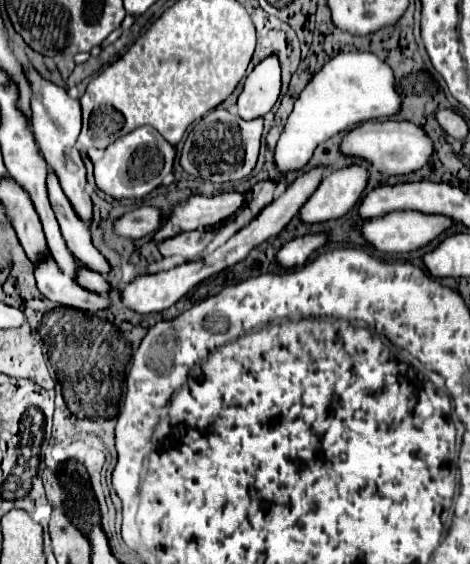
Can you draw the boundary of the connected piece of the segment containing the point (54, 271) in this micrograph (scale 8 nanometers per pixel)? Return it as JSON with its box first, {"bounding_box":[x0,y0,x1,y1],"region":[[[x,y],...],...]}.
{"bounding_box":[36,254,110,312],"region":[[[48,254],[48,258],[40,264],[36,264],[36,284],[38,290],[52,302],[60,304],[60,306],[68,306],[68,308],[76,308],[76,310],[84,310],[84,312],[100,312],[100,310],[108,310],[110,300],[104,296],[98,296],[94,292],[84,290],[82,286],[78,286],[76,282],[72,282],[70,278],[66,278],[58,264],[54,262],[54,258]]]}

